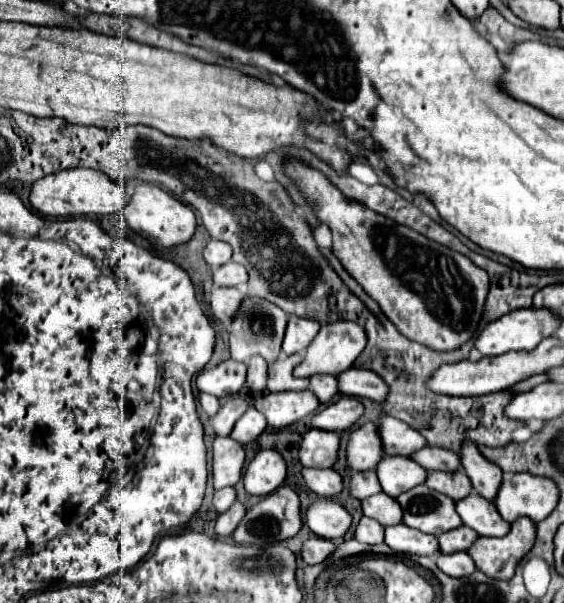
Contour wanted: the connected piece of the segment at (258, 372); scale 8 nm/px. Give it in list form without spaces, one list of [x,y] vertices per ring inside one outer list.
[[[254,356],[248,364],[248,376],[246,376],[246,388],[250,392],[264,392],[266,390],[266,360],[260,356]]]

